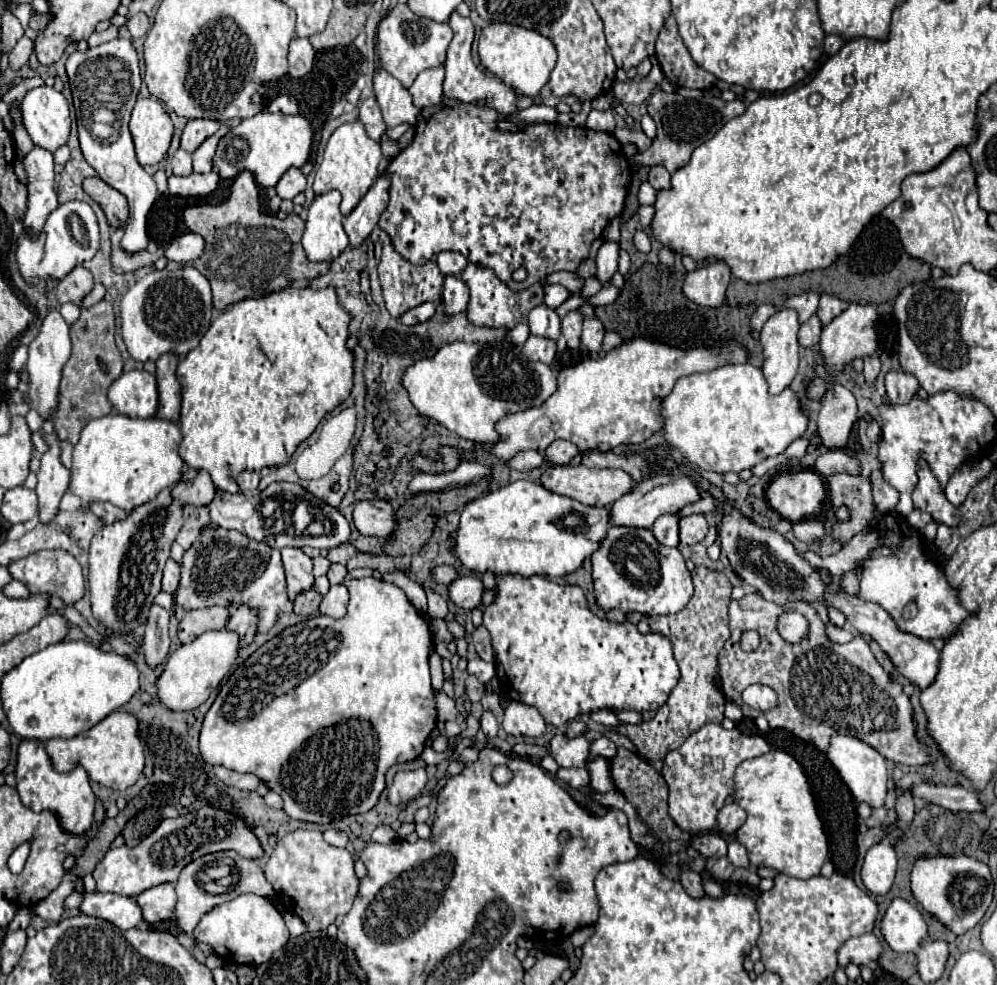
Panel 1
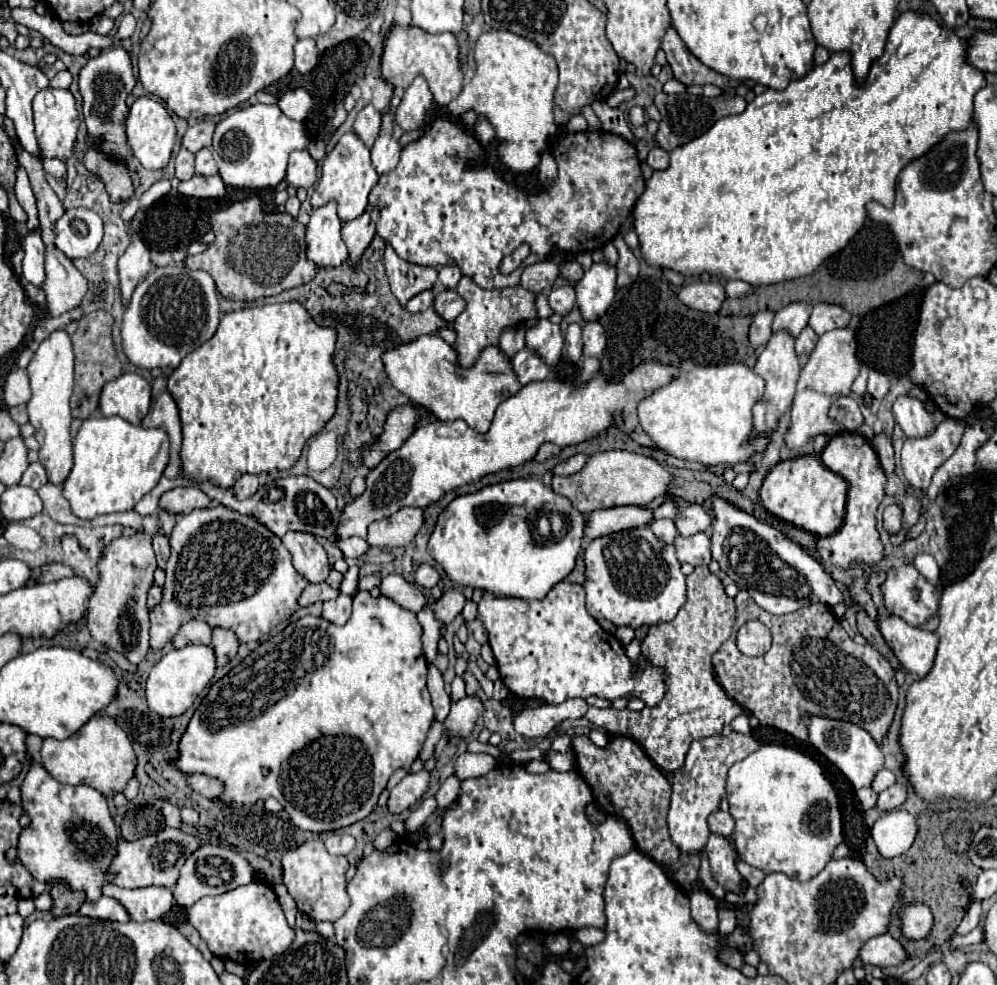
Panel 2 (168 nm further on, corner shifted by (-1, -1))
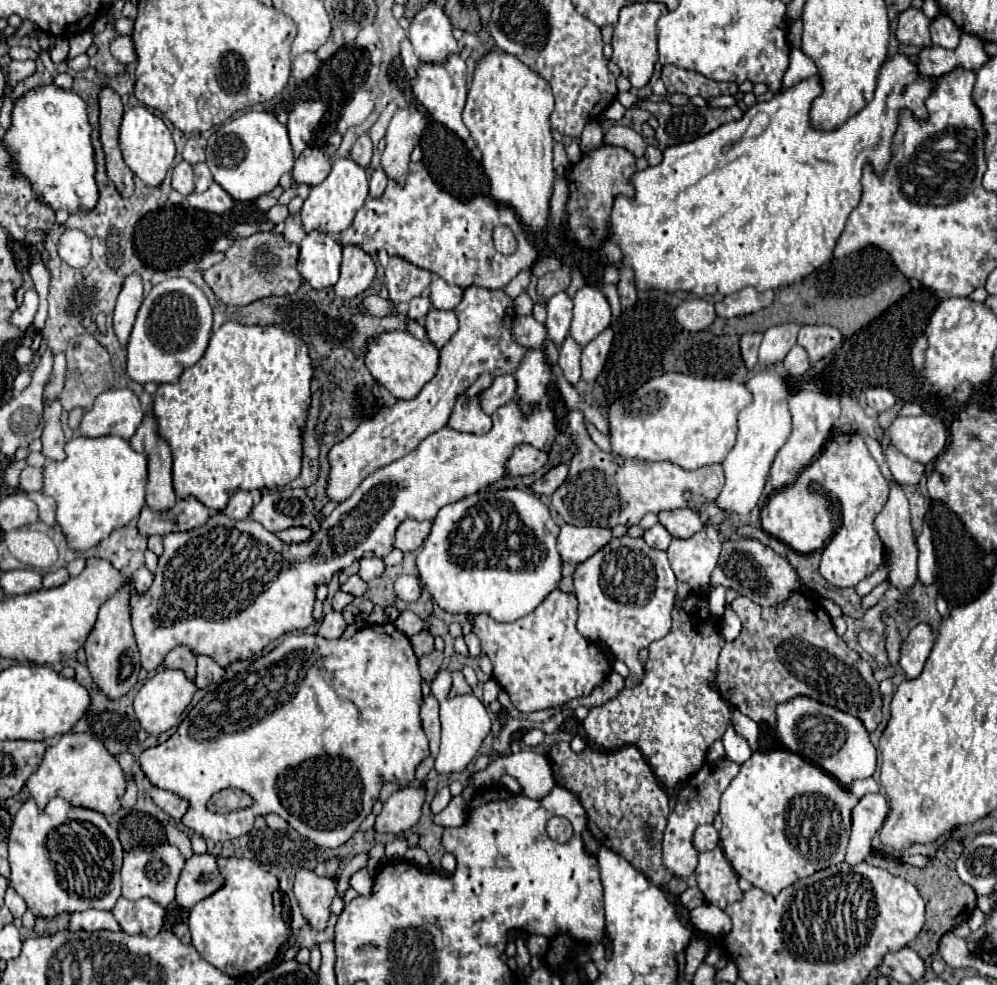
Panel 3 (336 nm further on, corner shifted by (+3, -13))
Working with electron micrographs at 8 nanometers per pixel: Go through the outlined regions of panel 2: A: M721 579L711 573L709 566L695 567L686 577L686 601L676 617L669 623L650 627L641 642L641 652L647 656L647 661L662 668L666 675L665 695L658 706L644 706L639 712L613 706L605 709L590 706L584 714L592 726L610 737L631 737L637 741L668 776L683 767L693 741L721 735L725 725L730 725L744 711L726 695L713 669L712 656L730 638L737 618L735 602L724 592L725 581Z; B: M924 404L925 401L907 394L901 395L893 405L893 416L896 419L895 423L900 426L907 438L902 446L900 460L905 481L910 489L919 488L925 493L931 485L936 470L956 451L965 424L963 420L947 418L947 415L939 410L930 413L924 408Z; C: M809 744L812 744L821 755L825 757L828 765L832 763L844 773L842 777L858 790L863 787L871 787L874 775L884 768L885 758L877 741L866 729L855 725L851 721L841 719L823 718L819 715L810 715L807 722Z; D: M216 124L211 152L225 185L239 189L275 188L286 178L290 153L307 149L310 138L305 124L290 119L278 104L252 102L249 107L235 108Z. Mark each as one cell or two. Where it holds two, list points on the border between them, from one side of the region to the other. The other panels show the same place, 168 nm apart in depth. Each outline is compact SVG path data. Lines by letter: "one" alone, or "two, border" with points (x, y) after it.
A: one
B: two, border (947, 418), (927, 437), (907, 438)
C: one
D: one

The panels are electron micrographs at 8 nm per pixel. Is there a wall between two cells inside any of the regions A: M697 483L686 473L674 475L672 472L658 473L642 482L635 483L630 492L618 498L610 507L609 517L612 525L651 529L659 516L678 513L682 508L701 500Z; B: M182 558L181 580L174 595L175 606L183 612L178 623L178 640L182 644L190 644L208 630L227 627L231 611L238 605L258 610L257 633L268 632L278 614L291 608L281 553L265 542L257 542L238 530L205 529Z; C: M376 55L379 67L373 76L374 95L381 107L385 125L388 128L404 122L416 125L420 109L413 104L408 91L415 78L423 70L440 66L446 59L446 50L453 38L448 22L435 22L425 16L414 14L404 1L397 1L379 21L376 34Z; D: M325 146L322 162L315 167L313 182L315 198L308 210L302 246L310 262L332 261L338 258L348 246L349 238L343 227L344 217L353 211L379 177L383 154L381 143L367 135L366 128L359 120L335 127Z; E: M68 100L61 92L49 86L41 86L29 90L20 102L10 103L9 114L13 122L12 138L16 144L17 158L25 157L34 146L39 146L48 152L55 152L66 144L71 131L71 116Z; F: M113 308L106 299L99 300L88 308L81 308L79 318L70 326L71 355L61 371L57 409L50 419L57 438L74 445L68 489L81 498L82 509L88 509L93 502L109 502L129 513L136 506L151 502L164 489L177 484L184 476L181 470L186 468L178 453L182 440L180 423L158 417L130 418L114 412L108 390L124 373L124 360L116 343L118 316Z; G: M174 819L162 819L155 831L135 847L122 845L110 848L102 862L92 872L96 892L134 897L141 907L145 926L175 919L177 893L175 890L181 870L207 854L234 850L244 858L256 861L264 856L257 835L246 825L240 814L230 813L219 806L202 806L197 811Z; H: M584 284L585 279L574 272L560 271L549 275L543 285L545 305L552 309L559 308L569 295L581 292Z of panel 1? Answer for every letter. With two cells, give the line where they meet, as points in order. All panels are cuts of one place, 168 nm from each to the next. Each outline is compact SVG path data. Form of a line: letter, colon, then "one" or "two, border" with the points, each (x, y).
A: one
B: two, border (233, 607), (230, 604), (215, 604), (188, 609), (183, 612)
C: two, border (379, 66), (386, 69), (407, 89)
D: two, border (316, 195), (325, 193), (330, 189), (336, 189), (341, 195), (339, 210), (344, 216)
E: two, border (18, 103), (21, 121), (34, 145)
F: two, border (113, 412), (91, 419), (82, 428), (75, 445)
G: two, border (175, 883), (173, 881), (164, 881), (141, 891), (134, 897)
H: two, border (546, 284), (558, 283), (570, 294)

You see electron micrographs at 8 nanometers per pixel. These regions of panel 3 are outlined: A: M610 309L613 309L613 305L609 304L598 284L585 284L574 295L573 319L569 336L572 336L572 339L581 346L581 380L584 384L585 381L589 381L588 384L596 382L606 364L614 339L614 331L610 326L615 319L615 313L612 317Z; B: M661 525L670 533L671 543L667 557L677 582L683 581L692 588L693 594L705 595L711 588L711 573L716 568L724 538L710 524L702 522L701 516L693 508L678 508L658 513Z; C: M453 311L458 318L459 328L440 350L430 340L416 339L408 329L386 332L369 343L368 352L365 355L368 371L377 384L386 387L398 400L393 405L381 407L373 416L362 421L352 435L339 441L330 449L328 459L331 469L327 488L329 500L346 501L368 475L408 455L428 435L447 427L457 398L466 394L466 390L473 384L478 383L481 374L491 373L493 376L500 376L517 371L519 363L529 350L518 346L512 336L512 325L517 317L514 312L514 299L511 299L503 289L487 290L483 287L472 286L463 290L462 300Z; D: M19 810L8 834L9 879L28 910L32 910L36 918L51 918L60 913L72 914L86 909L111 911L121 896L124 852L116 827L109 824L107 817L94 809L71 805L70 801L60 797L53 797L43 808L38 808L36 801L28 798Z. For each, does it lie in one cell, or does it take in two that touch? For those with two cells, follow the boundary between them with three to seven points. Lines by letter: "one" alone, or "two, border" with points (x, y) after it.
A: two, border (609, 327), (604, 328), (581, 347)
B: two, border (705, 523), (700, 530), (688, 538), (671, 538)
C: two, border (439, 350), (437, 371), (433, 377), (411, 398), (398, 400)
D: one

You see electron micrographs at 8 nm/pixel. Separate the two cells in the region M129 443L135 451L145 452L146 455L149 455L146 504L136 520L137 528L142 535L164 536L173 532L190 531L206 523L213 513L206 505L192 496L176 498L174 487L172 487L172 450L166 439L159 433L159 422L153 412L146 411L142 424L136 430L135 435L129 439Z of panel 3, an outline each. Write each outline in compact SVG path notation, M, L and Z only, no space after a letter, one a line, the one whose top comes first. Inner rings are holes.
M146 411L142 424L129 439L129 443L135 451L149 455L145 506L153 511L172 508L177 500L172 487L172 450L159 433L159 422L153 412Z
M196 497L177 499L167 511L153 511L145 506L136 520L142 535L164 536L168 533L190 531L202 526L213 512L200 503Z

